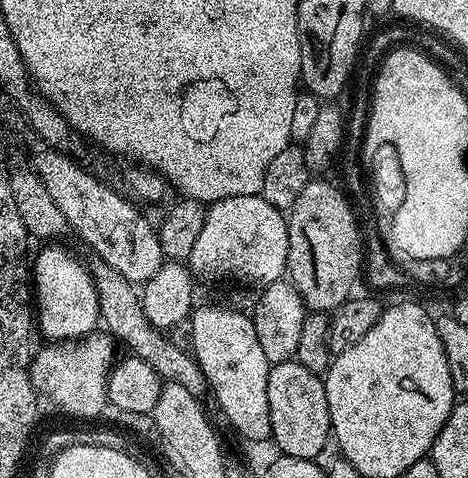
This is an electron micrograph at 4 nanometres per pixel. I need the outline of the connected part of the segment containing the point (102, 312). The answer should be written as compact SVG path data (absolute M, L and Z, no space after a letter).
M95 260L93 264L90 267L91 277L94 286L97 287L99 320L105 330L115 340L121 344L123 342L133 356L148 363L165 382L180 383L192 395L196 395L199 399L205 398L209 394L209 385L193 354L172 343L165 332L150 326L143 313L141 296L135 284L124 279L118 271L108 267L103 261Z

